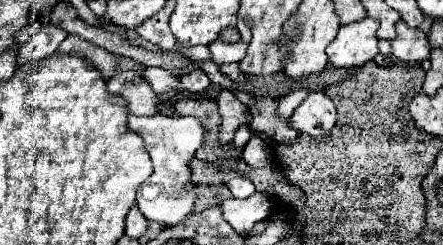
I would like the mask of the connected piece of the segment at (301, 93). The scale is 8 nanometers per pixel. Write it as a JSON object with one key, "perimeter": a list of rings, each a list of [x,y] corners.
{"perimeter":[[[297,89],[297,91],[281,97],[284,99],[279,99],[278,115],[281,118],[289,118],[294,112],[295,107],[297,107],[309,93],[311,93],[309,89]]]}

